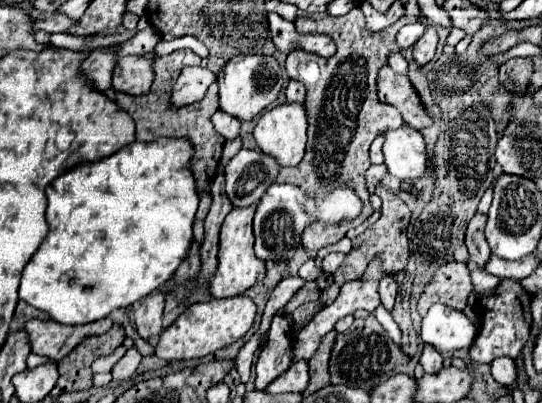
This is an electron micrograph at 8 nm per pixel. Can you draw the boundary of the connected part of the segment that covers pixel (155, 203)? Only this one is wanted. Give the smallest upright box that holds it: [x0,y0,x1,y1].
[20,138,198,324]

